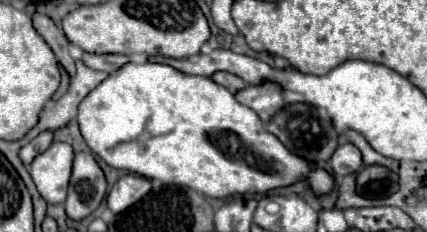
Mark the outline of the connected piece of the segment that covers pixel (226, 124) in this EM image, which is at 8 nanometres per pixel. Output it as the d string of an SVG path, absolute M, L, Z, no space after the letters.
M125 64L123 68L119 68L117 72L109 74L107 80L103 80L91 94L87 94L87 98L79 104L79 114L77 114L77 122L79 122L79 128L81 128L81 134L87 142L87 146L93 150L93 154L97 154L99 158L103 158L109 166L117 168L117 170L127 170L127 172L133 172L133 174L139 174L139 176L145 176L145 178L155 178L155 180L161 180L163 184L179 184L179 186L189 186L205 196L211 196L211 198L229 198L229 196L235 196L235 194L265 194L269 190L275 190L275 188L287 188L287 186L293 186L297 182L307 182L309 184L309 190L319 198L319 196L325 196L329 194L333 188L335 188L335 178L321 166L317 164L311 164L307 162L305 158L289 152L277 136L273 136L271 132L267 132L265 124L259 120L259 116L239 104L231 92L227 92L223 86L215 84L211 78L205 78L205 76L189 76L189 74L181 74L177 72L175 68L171 66L165 66L165 64Z

